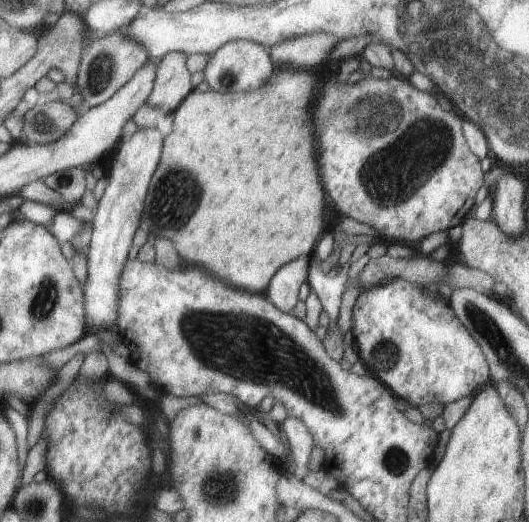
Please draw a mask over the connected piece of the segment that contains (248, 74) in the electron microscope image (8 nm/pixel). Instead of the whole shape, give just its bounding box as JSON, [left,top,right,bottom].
[204,40,276,93]

